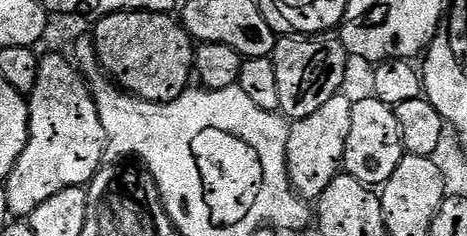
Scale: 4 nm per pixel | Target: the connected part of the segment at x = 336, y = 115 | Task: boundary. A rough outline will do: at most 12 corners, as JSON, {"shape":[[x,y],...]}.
{"shape":[[351,98],[290,125],[290,188],[317,202],[342,169]]}

